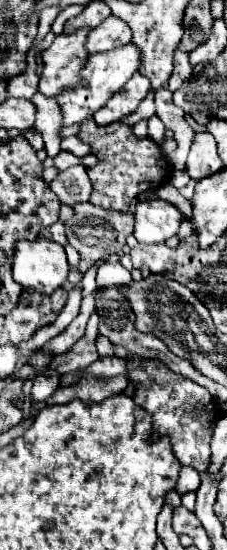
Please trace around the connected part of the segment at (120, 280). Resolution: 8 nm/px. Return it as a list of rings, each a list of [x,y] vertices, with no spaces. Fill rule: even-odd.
[[[120,261],[115,263],[106,263],[97,271],[97,286],[100,289],[106,289],[114,284],[128,284],[132,282],[132,274],[125,269]]]

